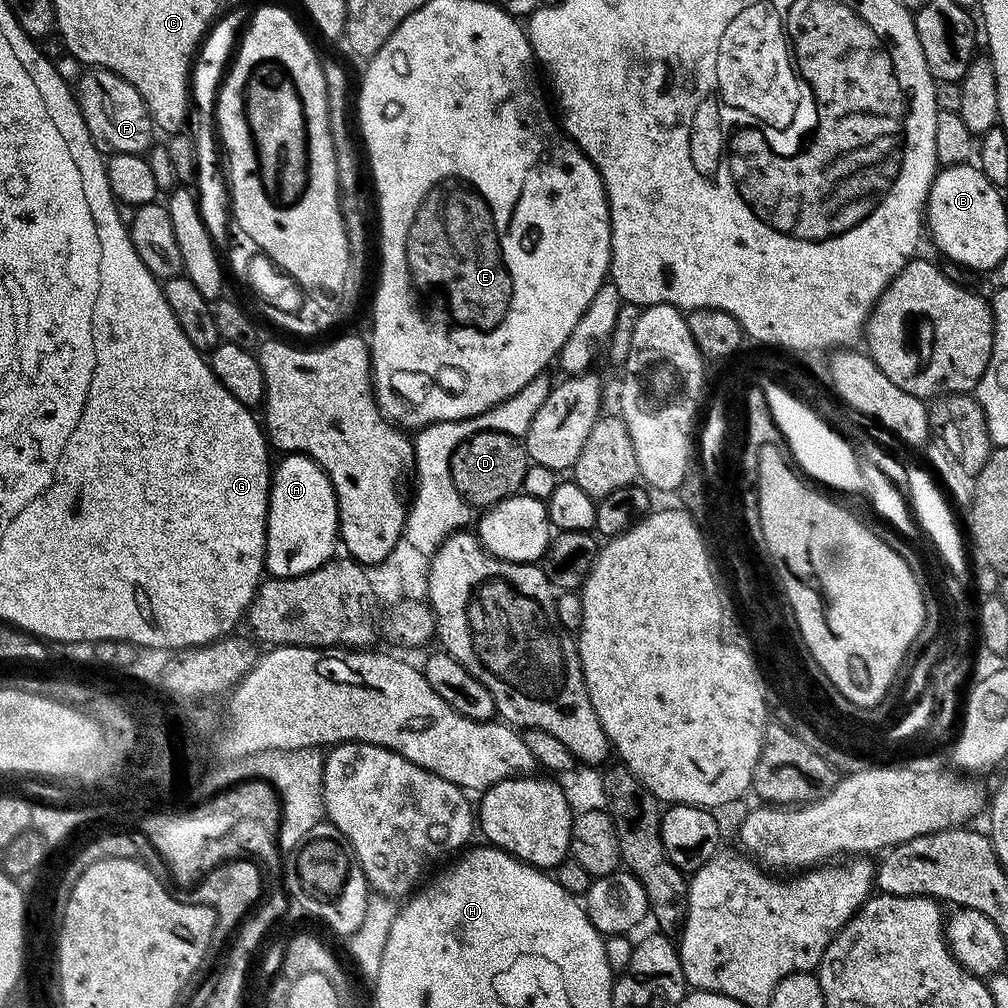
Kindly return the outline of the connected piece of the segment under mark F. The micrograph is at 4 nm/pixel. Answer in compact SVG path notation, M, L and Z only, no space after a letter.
M104 68L89 69L78 79L76 83L77 107L86 122L86 128L90 132L91 141L101 155L109 156L114 153L130 153L145 155L154 144L152 138L156 135L155 125L152 123L152 116L149 114L145 100L134 86L122 77Z

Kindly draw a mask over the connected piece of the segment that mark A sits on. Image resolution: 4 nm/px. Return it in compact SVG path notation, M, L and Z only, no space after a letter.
M288 454L280 465L275 465L270 476L268 490L268 537L266 538L266 554L264 567L269 577L301 576L310 570L318 570L327 560L333 559L335 548L338 548L338 529L340 511L336 509L336 495L332 489L330 478L322 468L317 466L309 456Z

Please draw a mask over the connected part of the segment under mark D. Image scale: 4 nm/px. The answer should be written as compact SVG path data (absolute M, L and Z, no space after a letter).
M479 432L466 438L454 450L450 458L450 478L454 478L458 494L468 505L487 510L523 489L529 463L521 437L505 432Z

